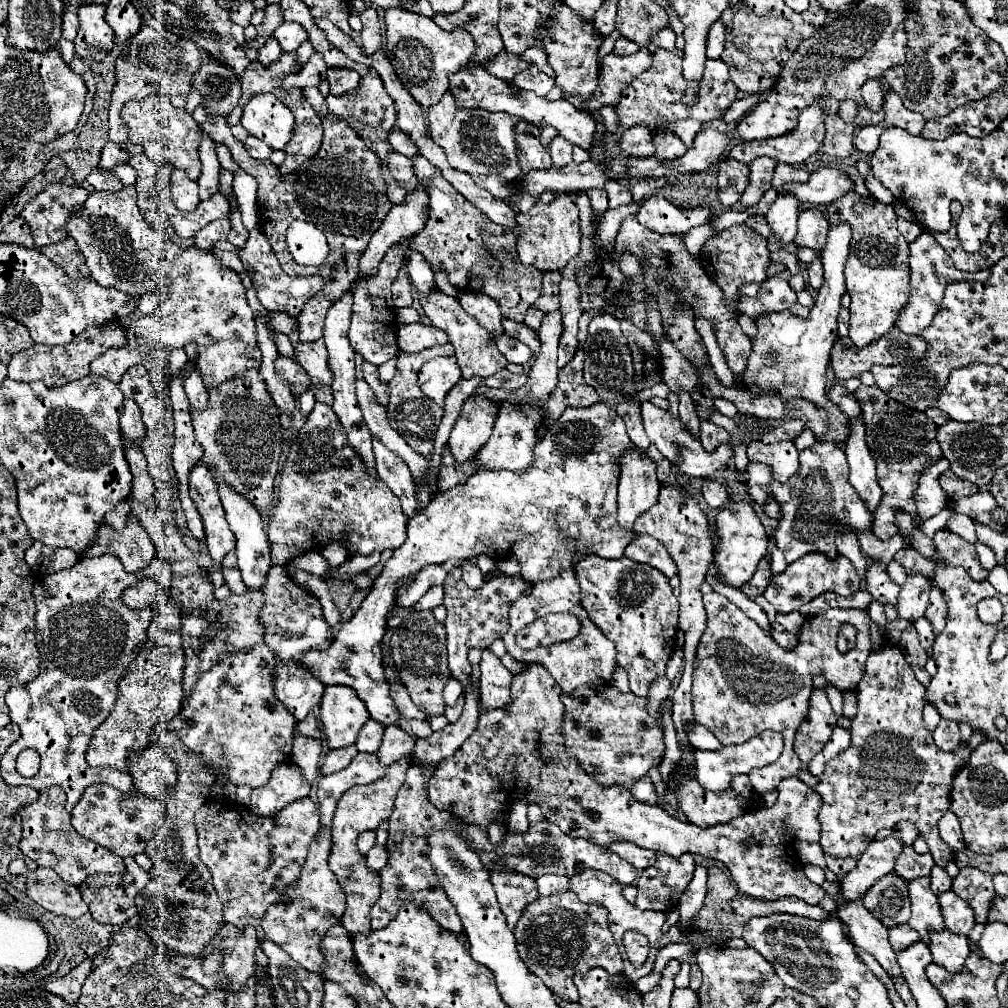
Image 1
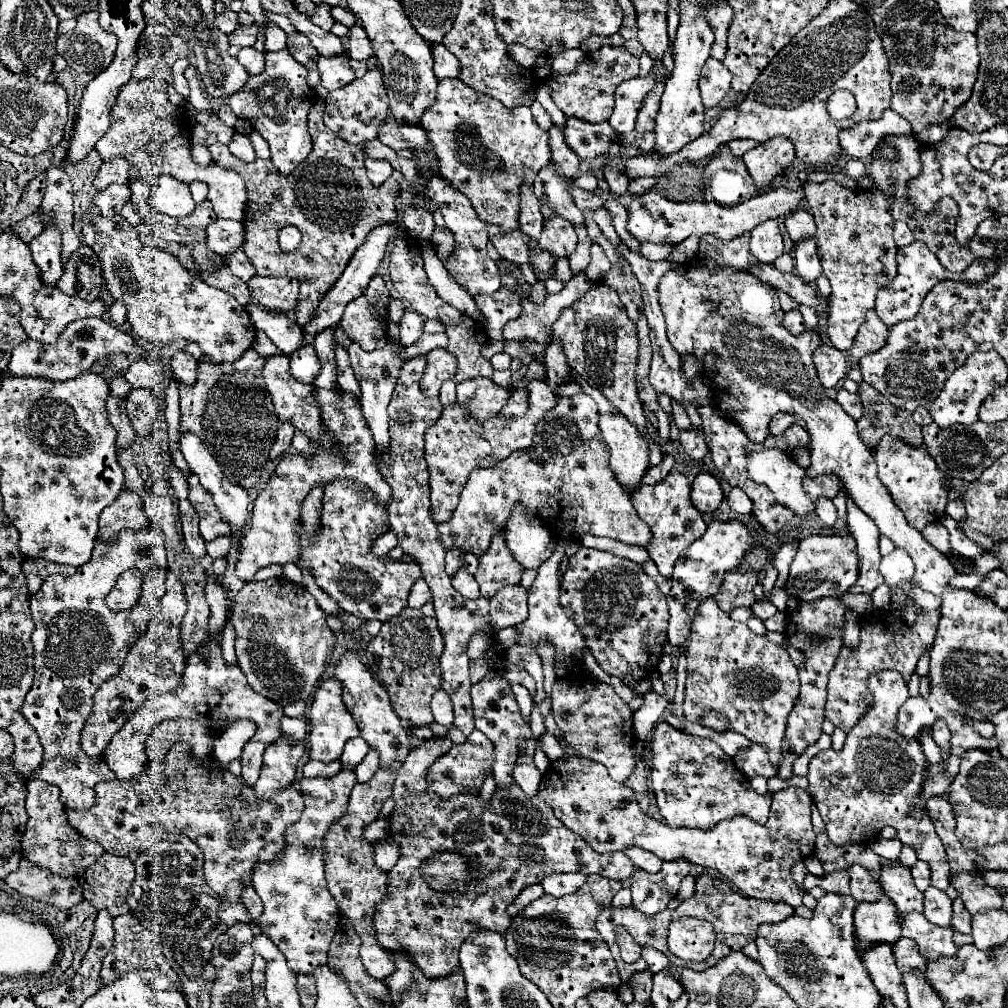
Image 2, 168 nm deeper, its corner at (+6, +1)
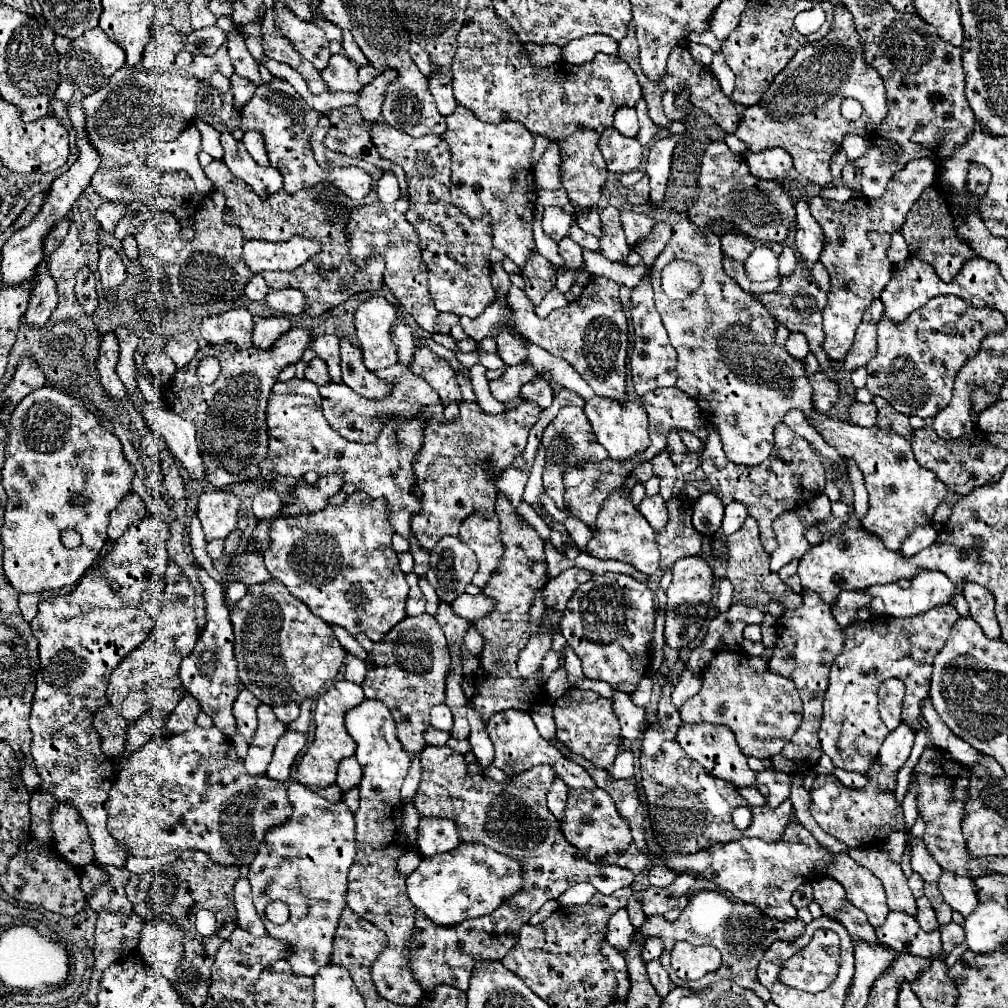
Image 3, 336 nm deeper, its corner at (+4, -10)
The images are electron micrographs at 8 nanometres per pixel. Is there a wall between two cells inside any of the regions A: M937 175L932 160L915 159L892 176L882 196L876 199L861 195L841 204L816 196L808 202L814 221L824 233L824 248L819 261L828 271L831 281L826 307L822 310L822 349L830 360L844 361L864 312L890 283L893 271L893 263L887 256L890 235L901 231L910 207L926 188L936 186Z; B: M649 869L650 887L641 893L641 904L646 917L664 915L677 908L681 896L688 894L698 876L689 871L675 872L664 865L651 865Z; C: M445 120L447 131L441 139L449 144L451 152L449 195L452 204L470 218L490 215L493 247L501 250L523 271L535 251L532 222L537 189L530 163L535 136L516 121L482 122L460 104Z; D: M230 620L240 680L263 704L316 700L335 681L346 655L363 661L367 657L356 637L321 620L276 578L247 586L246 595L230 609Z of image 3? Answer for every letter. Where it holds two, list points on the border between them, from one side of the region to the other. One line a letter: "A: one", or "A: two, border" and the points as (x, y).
A: one
B: two, border (679, 873), (665, 887), (650, 885)
C: one
D: two, border (332, 626), (331, 628), (336, 639), (347, 654)

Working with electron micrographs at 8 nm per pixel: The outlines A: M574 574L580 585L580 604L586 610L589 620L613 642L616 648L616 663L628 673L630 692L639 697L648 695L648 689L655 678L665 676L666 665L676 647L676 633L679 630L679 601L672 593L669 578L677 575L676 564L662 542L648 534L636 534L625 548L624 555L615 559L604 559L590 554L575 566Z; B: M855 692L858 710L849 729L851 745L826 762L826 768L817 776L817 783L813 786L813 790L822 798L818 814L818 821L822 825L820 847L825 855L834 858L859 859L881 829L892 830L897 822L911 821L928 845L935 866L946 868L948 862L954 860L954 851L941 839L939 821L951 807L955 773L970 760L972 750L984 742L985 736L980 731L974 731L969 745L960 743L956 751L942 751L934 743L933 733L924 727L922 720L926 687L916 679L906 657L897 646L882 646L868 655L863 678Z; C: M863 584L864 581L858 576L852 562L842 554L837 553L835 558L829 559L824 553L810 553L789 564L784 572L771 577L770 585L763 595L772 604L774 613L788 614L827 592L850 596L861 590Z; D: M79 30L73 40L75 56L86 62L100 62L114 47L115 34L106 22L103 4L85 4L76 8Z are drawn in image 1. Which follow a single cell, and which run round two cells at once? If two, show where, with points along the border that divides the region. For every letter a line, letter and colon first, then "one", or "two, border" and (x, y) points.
A: two, border (624, 555), (633, 561), (655, 567), (668, 578)
B: one
C: one
D: one

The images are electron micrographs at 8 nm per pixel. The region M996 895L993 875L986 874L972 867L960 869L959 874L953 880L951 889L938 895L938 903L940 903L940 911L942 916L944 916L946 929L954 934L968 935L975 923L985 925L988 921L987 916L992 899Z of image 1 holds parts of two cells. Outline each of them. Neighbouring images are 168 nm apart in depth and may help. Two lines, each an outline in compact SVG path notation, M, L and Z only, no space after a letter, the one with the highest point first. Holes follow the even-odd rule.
M964 867L953 880L951 889L970 905L974 911L975 923L985 925L992 899L997 895L994 891L993 875L977 868Z
M952 889L939 894L938 903L940 903L946 929L954 934L968 935L972 926L975 925L974 911L970 905Z

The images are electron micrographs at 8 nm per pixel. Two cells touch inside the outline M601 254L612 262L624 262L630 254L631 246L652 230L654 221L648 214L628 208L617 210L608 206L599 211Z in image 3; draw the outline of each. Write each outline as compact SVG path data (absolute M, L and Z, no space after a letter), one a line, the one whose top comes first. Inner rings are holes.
M608 206L599 211L601 235L599 244L601 254L612 262L624 262L630 254L631 247L627 243L624 231L621 228L620 210Z
M628 208L620 211L620 222L630 247L636 244L641 237L645 237L652 230L653 225L657 224L648 214L641 214Z

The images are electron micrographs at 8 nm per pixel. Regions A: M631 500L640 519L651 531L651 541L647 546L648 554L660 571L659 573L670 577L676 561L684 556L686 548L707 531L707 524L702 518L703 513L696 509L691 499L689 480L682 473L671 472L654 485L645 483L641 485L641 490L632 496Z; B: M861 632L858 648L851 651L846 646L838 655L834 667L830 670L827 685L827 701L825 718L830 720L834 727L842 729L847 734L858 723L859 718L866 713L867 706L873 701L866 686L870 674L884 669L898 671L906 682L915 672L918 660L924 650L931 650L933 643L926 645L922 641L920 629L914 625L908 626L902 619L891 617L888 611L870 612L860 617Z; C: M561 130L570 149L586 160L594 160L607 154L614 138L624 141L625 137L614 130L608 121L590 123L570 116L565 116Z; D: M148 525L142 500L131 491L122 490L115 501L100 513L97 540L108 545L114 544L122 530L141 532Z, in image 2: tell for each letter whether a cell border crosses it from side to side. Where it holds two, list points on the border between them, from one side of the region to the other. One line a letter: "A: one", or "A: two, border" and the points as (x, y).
A: one
B: one
C: one
D: one

